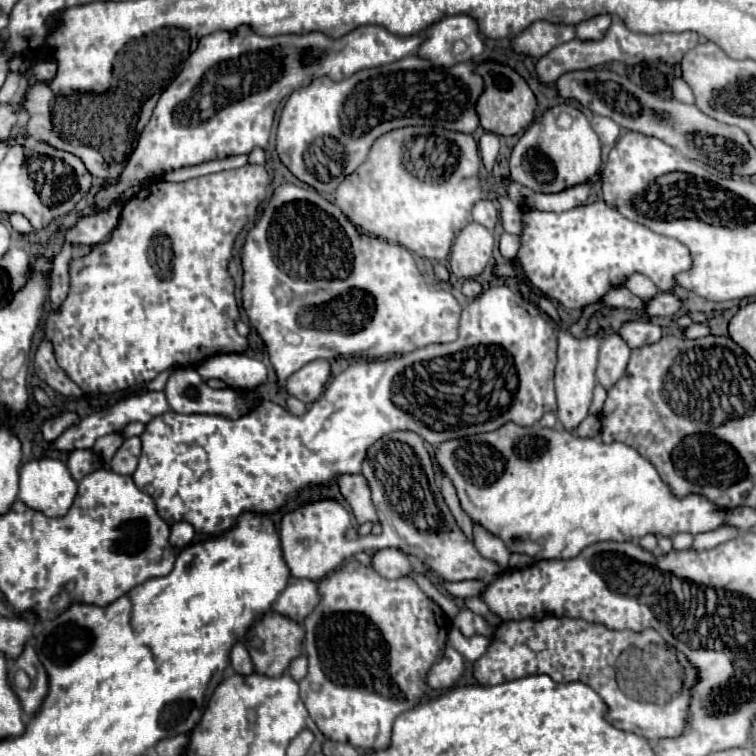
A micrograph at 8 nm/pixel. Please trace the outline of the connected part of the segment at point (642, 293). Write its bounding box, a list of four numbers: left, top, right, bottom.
[622,273,656,299]

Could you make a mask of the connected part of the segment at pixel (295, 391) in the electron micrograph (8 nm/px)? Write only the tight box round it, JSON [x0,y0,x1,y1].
[286,361,330,403]

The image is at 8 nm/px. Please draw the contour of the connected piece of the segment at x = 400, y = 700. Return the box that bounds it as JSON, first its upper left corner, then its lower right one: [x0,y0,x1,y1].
[298,559,450,751]

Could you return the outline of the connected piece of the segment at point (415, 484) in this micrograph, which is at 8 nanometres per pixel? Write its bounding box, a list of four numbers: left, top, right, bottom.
[360,431,498,583]

